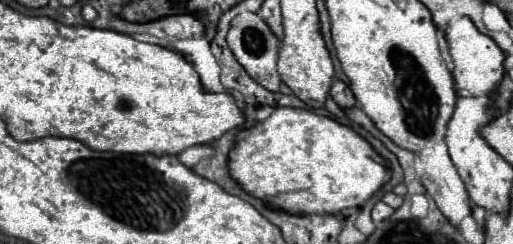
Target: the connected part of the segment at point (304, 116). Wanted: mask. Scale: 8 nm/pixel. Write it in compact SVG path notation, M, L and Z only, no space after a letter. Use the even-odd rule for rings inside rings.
M277 107L269 119L239 131L235 137L235 147L229 151L229 173L243 191L263 199L267 207L291 215L335 215L341 209L359 207L391 177L379 155L353 129L339 125L329 117L315 115L309 109L293 107Z

